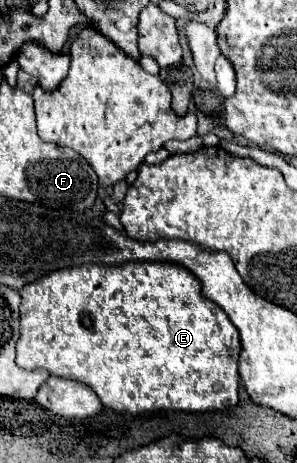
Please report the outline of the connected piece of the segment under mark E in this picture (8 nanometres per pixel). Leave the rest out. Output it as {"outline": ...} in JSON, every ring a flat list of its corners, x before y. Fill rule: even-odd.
{"outline":[[128,262,102,268,86,264,56,270,20,290,20,338,16,364,26,370,44,368,52,376,70,378,96,392,106,408,142,414,150,410,210,412,238,404,238,358,242,344,228,314,206,300,192,272,170,262]]}

